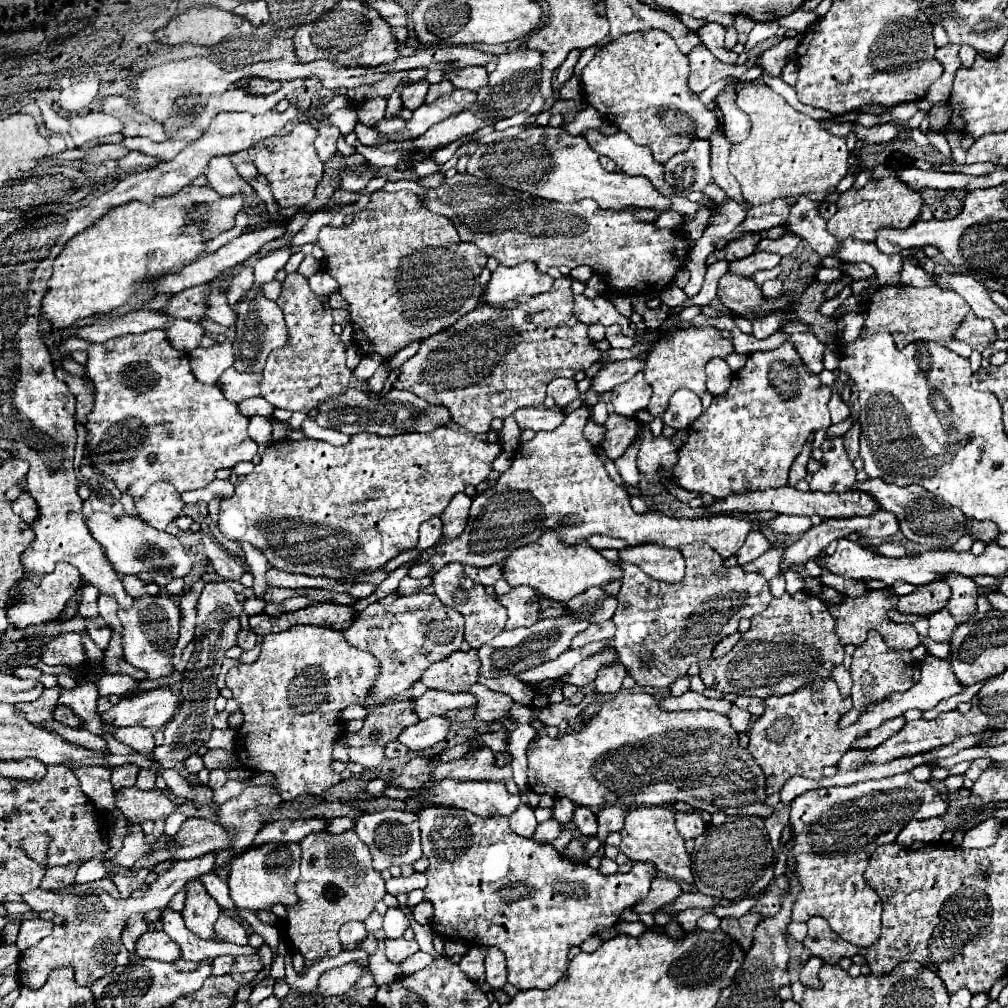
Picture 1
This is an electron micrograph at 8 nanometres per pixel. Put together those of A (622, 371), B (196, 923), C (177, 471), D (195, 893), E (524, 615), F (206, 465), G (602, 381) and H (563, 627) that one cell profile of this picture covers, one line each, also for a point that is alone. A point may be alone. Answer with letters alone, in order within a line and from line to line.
A G
B D
C F
E
H

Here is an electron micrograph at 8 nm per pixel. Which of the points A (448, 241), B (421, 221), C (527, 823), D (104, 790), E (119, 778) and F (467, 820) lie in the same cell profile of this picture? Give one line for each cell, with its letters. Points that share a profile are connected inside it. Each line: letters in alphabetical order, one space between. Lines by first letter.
A B
C
D
E
F

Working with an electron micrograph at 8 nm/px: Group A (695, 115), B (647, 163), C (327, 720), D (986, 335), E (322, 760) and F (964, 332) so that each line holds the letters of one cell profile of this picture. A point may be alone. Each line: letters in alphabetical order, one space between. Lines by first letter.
A
B
C E
D F

